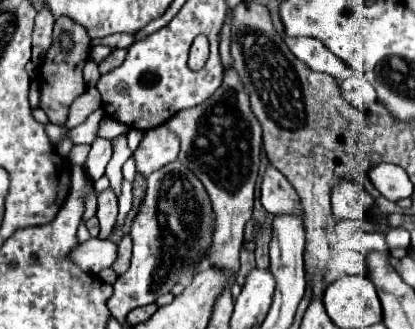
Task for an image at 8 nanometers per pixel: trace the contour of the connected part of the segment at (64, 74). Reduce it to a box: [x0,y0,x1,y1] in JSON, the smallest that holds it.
[40,19,88,125]

